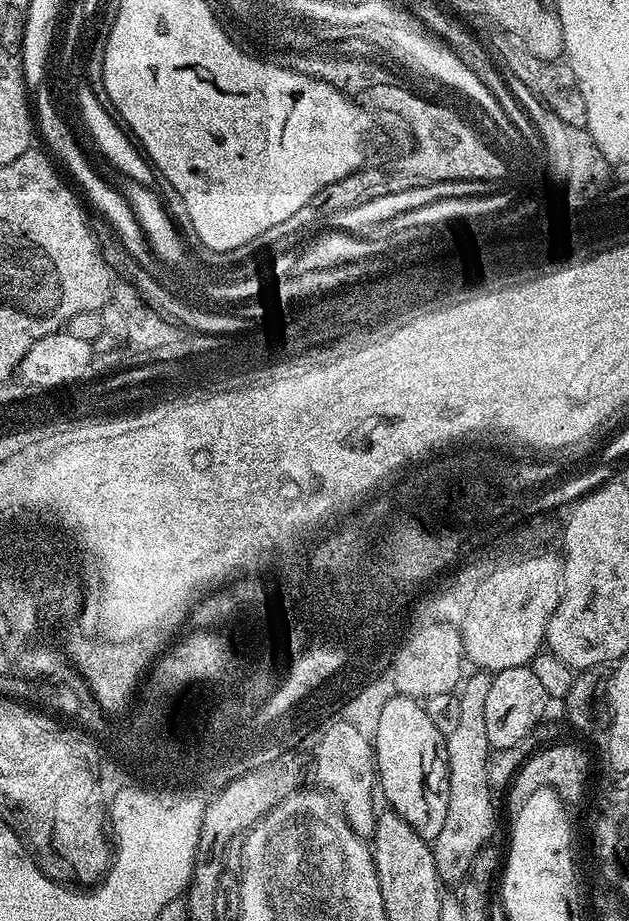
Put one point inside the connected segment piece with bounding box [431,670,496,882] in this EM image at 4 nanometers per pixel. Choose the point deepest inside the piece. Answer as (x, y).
(470, 818)

